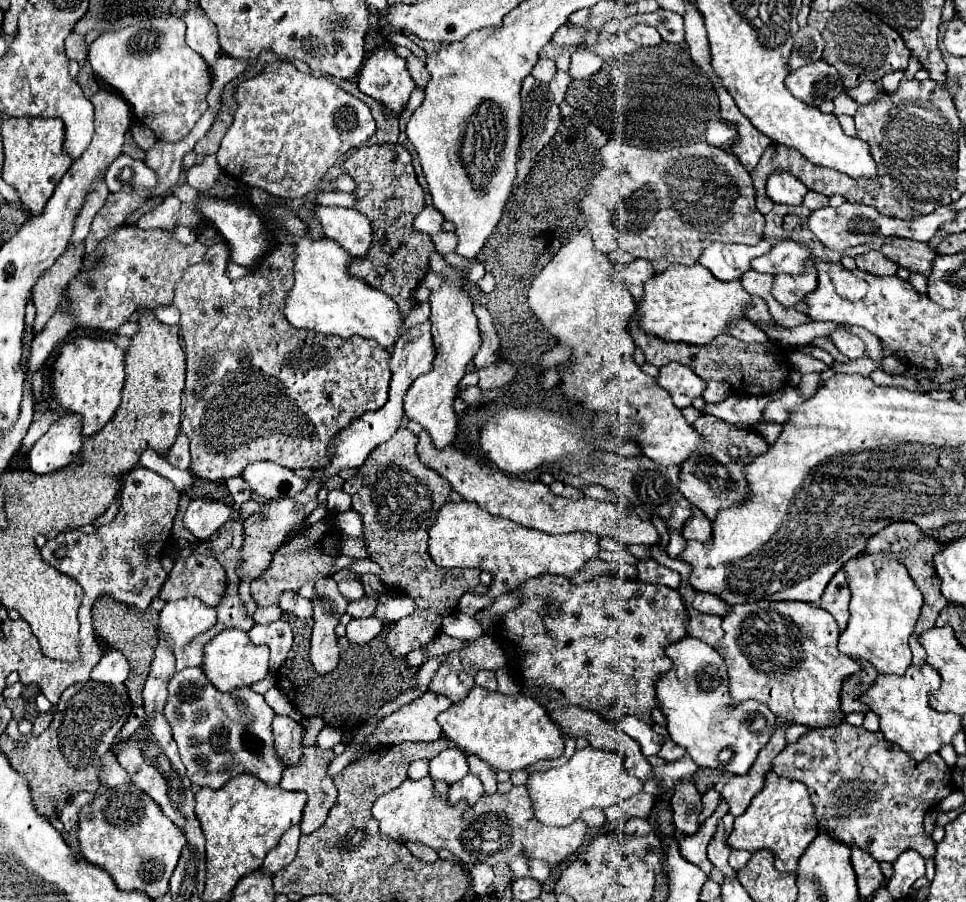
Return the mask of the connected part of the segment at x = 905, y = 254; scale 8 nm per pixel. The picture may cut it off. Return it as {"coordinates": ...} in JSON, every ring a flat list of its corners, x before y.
{"coordinates":[[905,238,887,240,881,252,885,258,895,262,897,266,907,268,909,272,919,272,923,276,929,276,931,262,937,256,937,252,933,252,927,244,905,240]]}

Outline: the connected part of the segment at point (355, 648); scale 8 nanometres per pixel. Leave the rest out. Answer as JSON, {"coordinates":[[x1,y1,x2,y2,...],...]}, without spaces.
{"coordinates":[[284,613,281,619,291,624,295,640,285,666,281,666,277,672,277,686,287,694,293,708,303,716,321,716,327,726,333,726,341,732,353,732,363,726,385,702,395,700,399,694,411,690,417,682,419,668,409,666,405,658,395,658,385,644,391,624,383,626,383,630,363,646,349,642,345,636,339,638,341,660,337,670,329,674,317,674,309,660,313,619,299,620,288,613]]}

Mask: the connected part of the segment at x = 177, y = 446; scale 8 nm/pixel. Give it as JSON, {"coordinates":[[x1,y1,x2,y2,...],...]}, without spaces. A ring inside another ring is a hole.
{"coordinates":[[179,432,175,444,163,454,163,458,169,464,173,464,173,466,177,466,181,470,187,470,189,468,189,440,187,440,185,432]]}

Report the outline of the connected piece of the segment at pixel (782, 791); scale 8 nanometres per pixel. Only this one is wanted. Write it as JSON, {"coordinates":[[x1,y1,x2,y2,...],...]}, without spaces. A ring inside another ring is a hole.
{"coordinates":[[767,772,761,792,749,802,747,810,735,818,733,832,729,834,727,844,735,850,747,850,747,852,757,852,765,848,775,854,777,870,787,874,797,874,797,862,817,834,819,826,805,784,789,782,773,772]]}

